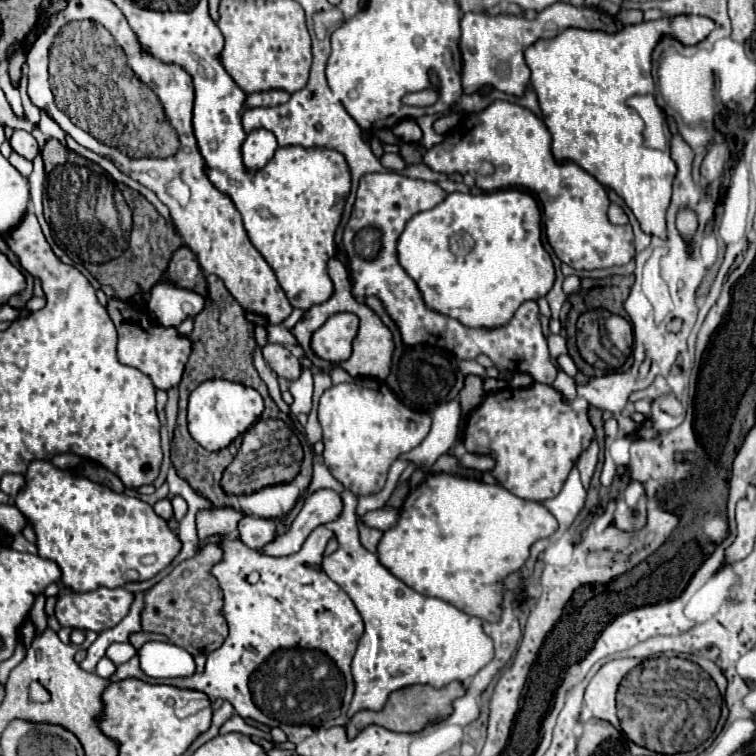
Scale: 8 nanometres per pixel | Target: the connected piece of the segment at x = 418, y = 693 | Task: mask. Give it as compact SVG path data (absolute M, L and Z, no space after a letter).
M450 682L448 686L444 686L440 690L436 690L432 686L402 688L390 696L384 710L380 710L380 712L360 710L358 714L354 714L354 718L346 726L346 734L348 734L348 738L354 738L360 730L364 730L370 724L378 724L378 726L384 726L384 728L394 730L394 732L420 732L426 724L446 718L452 712L452 702L460 696L464 696L464 688L460 682Z

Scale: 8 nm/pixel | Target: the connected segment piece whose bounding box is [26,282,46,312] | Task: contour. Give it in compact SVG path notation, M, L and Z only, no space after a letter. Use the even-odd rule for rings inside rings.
M40 282L36 284L36 294L34 294L34 298L30 300L30 304L26 306L30 312L38 312L38 310L42 310L46 306L46 298L44 298L44 292L42 292L42 286L40 286Z

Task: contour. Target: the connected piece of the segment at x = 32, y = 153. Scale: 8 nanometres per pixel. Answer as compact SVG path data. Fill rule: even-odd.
M14 130L12 138L8 142L10 142L12 150L18 152L20 156L24 156L26 160L34 160L38 154L38 144L36 144L34 136L26 130Z

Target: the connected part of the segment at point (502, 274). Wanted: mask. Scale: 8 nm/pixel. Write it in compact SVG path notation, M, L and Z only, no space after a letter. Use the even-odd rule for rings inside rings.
M496 190L486 194L448 194L438 206L412 216L398 240L398 260L416 280L428 308L456 318L468 328L504 326L526 300L546 296L554 284L554 264L540 240L540 210L528 192Z

